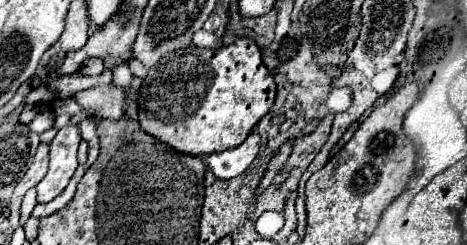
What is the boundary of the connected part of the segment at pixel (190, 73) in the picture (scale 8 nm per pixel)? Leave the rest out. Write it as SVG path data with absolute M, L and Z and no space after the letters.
M237 39L219 49L189 45L173 51L143 79L139 93L139 123L145 133L179 153L209 155L239 147L251 129L275 103L277 85L261 61L253 39Z

